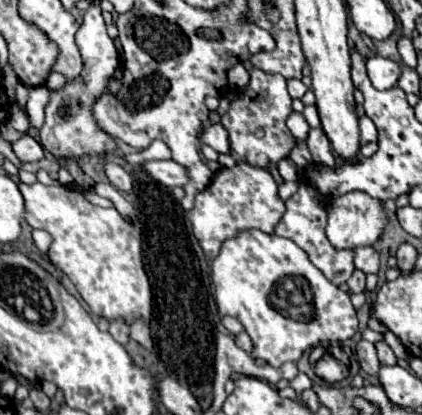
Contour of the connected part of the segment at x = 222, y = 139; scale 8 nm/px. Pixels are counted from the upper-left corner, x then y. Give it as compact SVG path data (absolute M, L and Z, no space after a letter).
M218 122L218 124L212 124L212 126L208 126L208 128L204 128L202 130L202 134L200 134L200 138L202 138L202 142L204 144L208 144L208 146L212 146L216 152L224 152L224 154L230 154L230 140L228 140L228 132L226 132L226 128Z

